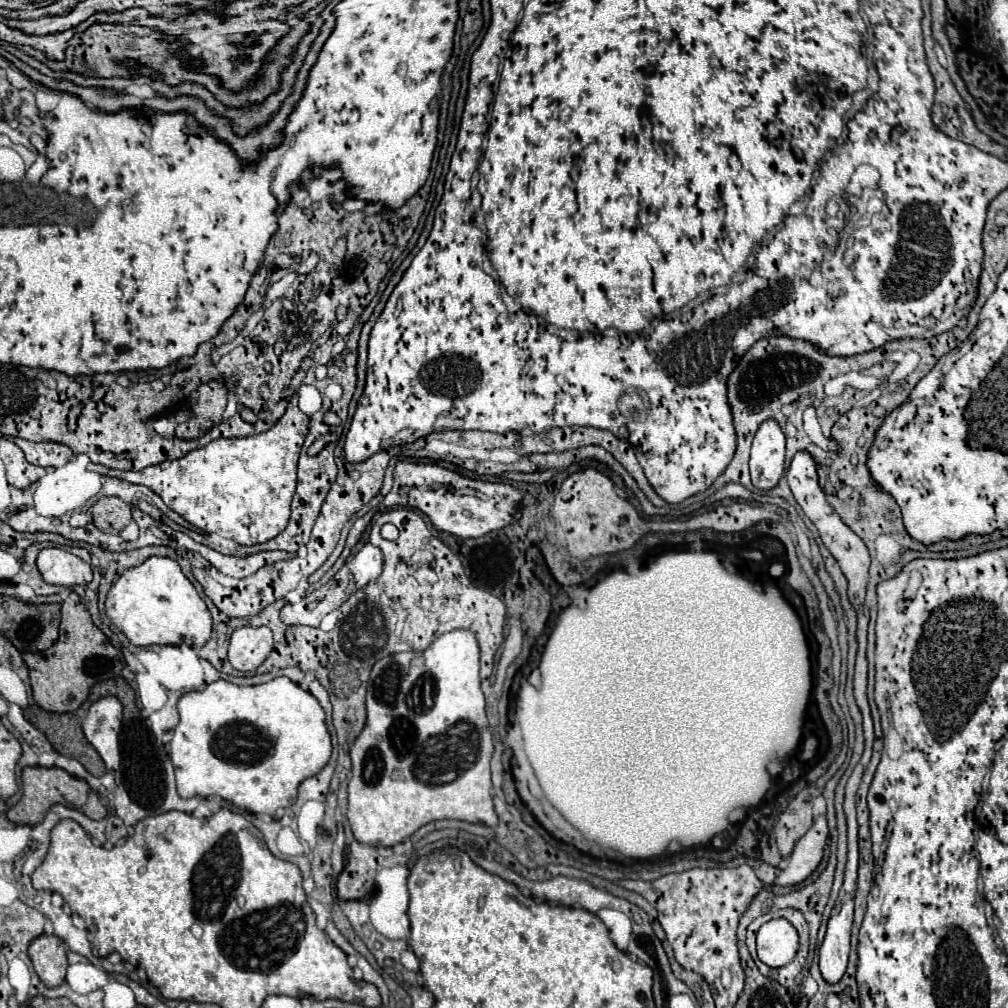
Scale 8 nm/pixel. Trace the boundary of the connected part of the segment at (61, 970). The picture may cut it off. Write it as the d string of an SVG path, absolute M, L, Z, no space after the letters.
M41 934L29 946L29 958L41 982L49 988L59 986L67 972L67 946L55 934Z

